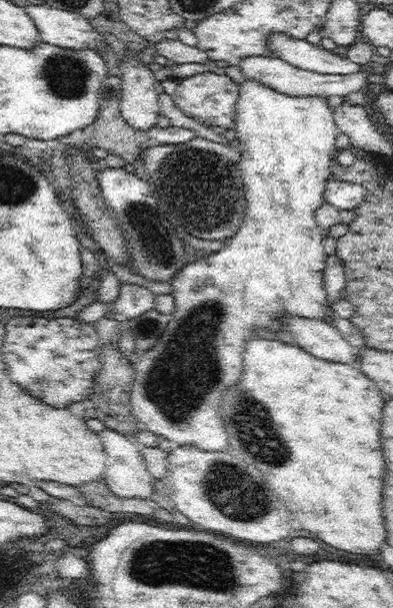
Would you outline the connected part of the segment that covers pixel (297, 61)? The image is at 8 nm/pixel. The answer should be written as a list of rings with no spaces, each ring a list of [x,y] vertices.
[[[272,32],[266,45],[284,61],[312,72],[322,74],[354,74],[360,65],[348,60],[341,50],[326,50],[319,44],[310,44],[306,39],[292,38],[283,32]]]

